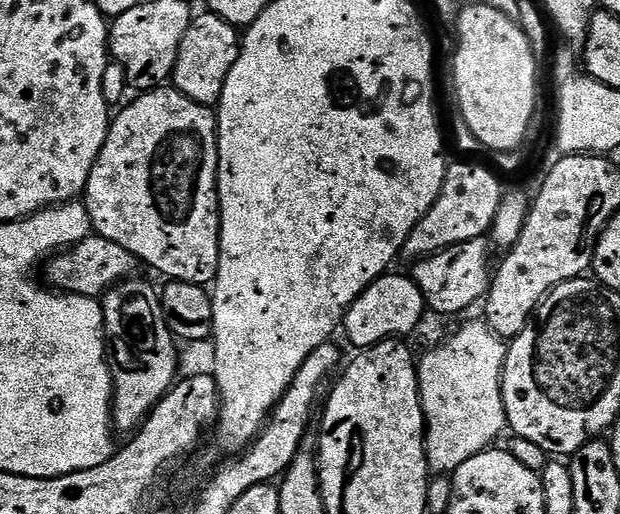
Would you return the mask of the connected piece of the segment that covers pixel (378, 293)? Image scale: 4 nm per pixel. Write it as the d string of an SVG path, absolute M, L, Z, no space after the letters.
M386 274L373 282L345 312L343 333L354 344L354 349L364 350L375 346L384 340L394 338L409 338L409 335L421 324L421 319L427 316L427 305L419 286L412 275L393 276Z

